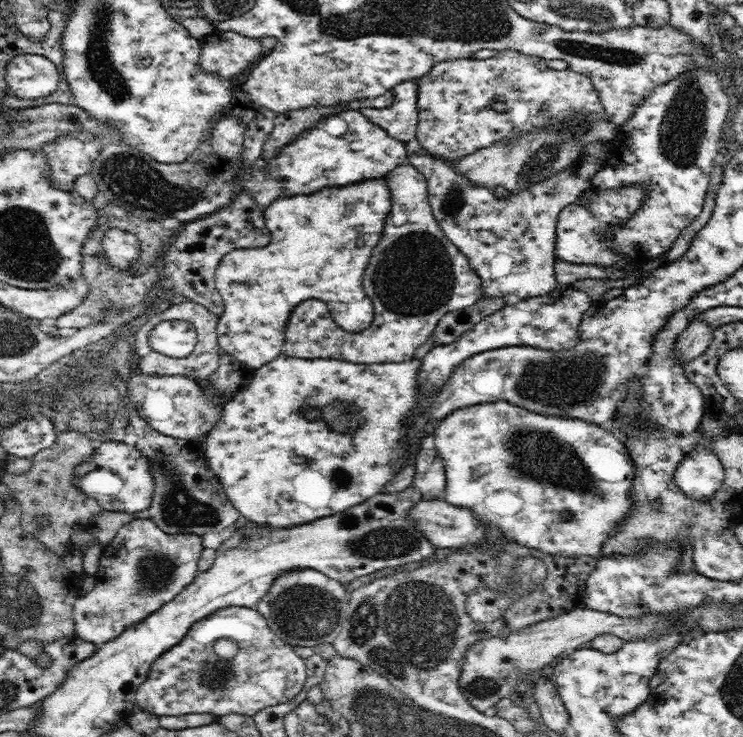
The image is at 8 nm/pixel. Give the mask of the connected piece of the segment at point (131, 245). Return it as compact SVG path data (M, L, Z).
M107 228L101 248L106 253L106 261L112 271L119 272L131 266L142 255L140 243L134 234L119 228Z

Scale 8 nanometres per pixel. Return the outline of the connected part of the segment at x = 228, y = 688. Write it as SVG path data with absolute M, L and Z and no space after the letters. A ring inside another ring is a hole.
M222 608L221 610L215 611L213 615L209 615L206 619L195 623L186 633L186 636L180 640L180 644L176 644L176 646L166 650L164 654L161 654L156 660L154 660L154 664L151 664L150 666L148 678L144 683L140 684L138 690L136 691L136 709L150 711L158 716L180 716L181 714L190 713L210 713L215 714L219 719L224 715L234 713L253 717L259 710L262 710L263 708L274 706L275 704L282 704L283 702L292 700L292 698L294 698L302 690L305 680L307 679L307 668L305 665L305 660L298 656L292 647L292 645L286 644L286 642L284 642L281 638L278 638L278 635L272 631L268 625L268 622L264 619L264 617L262 617L262 615L260 615L260 612L258 612L256 608ZM219 638L231 638L237 642L238 651L231 660L223 660L218 655L216 655L216 653L214 653L212 645Z

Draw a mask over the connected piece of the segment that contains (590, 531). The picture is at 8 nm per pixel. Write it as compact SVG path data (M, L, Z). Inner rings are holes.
M497 400L454 410L436 424L432 440L446 469L445 500L472 510L486 524L494 523L504 537L521 546L570 558L599 557L604 542L617 531L617 524L632 514L630 488L636 476L634 461L622 439L598 424L546 416ZM562 513L568 513L569 517L562 520Z

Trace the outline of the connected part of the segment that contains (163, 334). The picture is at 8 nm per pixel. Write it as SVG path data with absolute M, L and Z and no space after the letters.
M188 320L162 321L150 333L149 344L168 358L186 358L196 346L195 328Z

